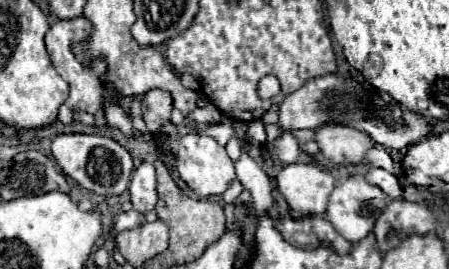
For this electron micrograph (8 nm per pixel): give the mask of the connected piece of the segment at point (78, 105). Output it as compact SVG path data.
M83 16L81 18L73 18L73 20L61 20L61 22L53 24L49 28L49 32L45 34L45 46L47 46L47 52L51 56L51 62L53 62L55 70L71 86L71 92L69 92L69 98L65 100L65 104L71 110L83 110L83 112L95 114L97 110L103 108L103 100L105 100L105 88L103 88L101 76L107 70L107 60L99 56L93 66L87 66L87 64L79 62L79 58L75 58L75 52L71 50L75 44L87 40L89 36L91 36L91 22L87 22Z

